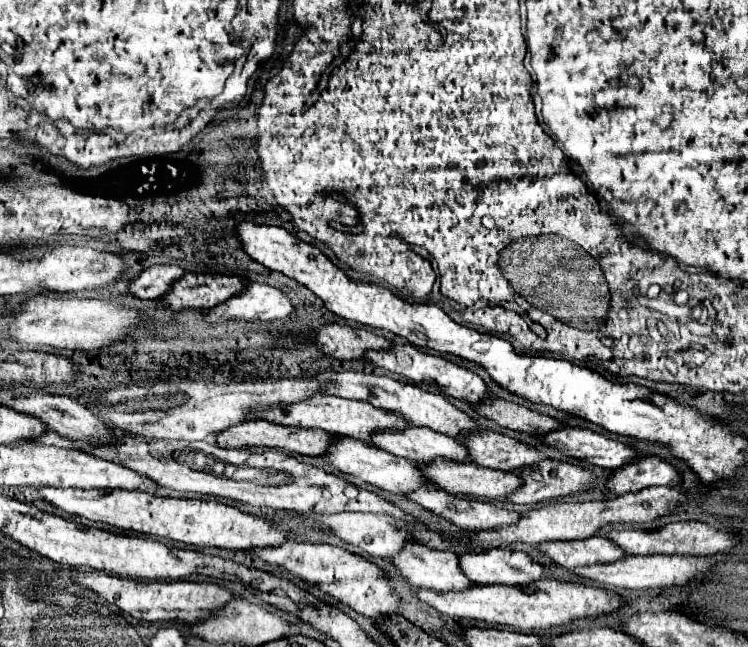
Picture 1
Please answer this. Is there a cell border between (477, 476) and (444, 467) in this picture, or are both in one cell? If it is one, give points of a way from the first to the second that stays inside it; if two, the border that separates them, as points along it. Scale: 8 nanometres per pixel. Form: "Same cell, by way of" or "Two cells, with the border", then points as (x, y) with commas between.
Same cell, by way of (468, 482)

